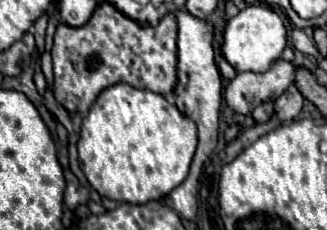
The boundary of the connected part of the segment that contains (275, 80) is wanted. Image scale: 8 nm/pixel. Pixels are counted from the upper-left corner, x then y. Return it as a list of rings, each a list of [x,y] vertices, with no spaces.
[[[286,60],[274,62],[274,66],[262,74],[240,72],[236,80],[226,86],[224,98],[234,112],[250,114],[256,104],[276,100],[294,82],[294,66]]]

